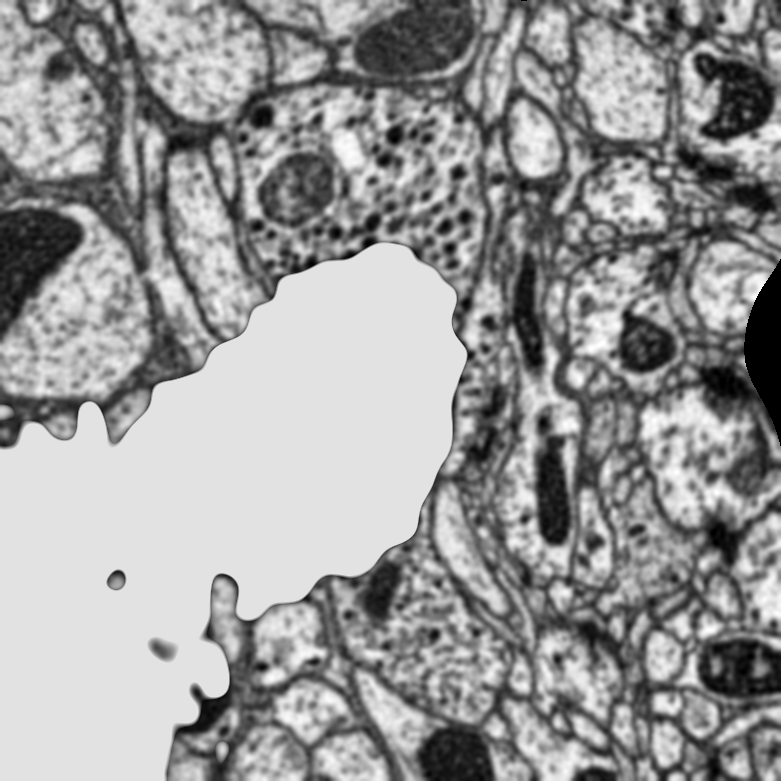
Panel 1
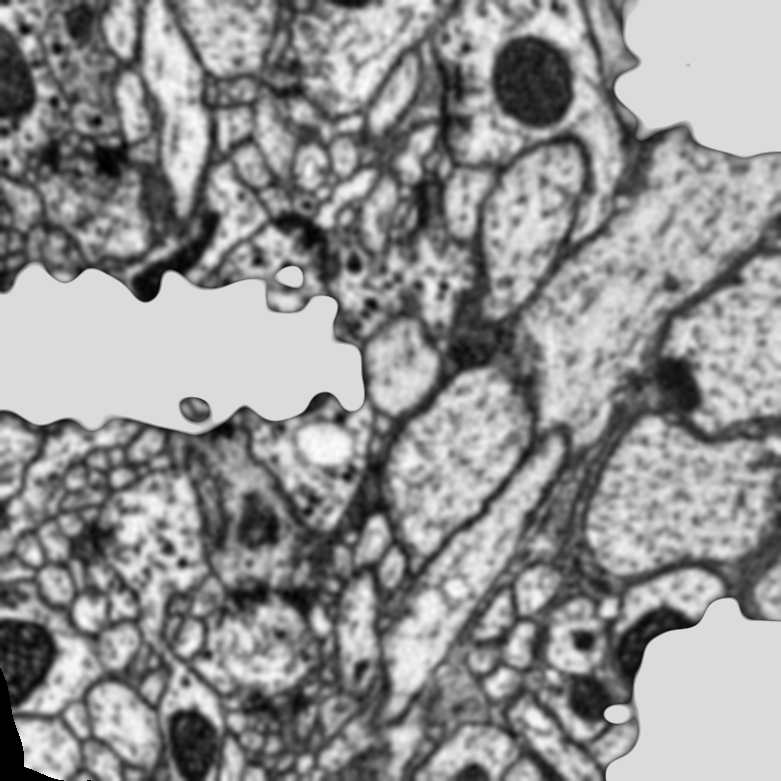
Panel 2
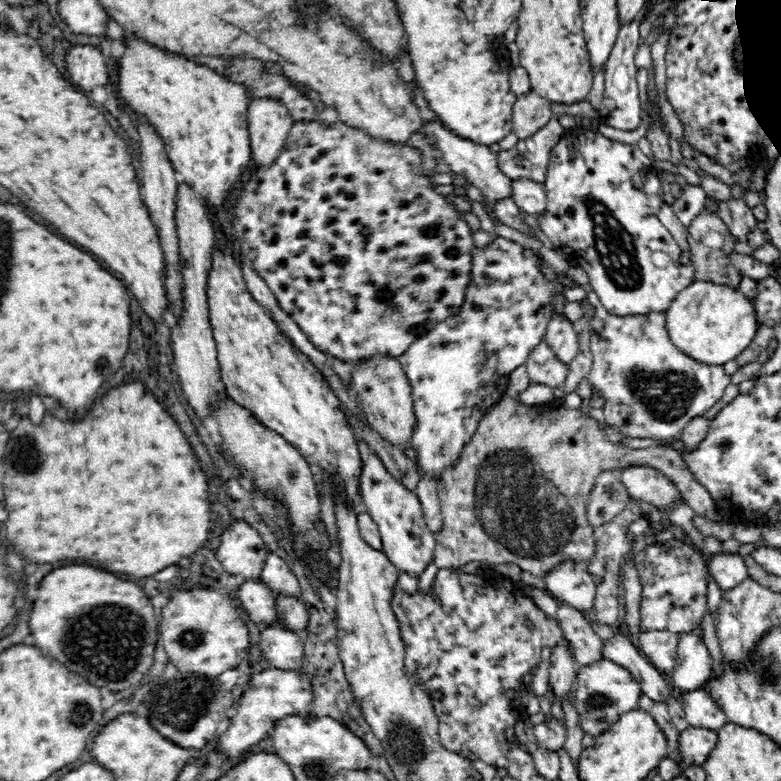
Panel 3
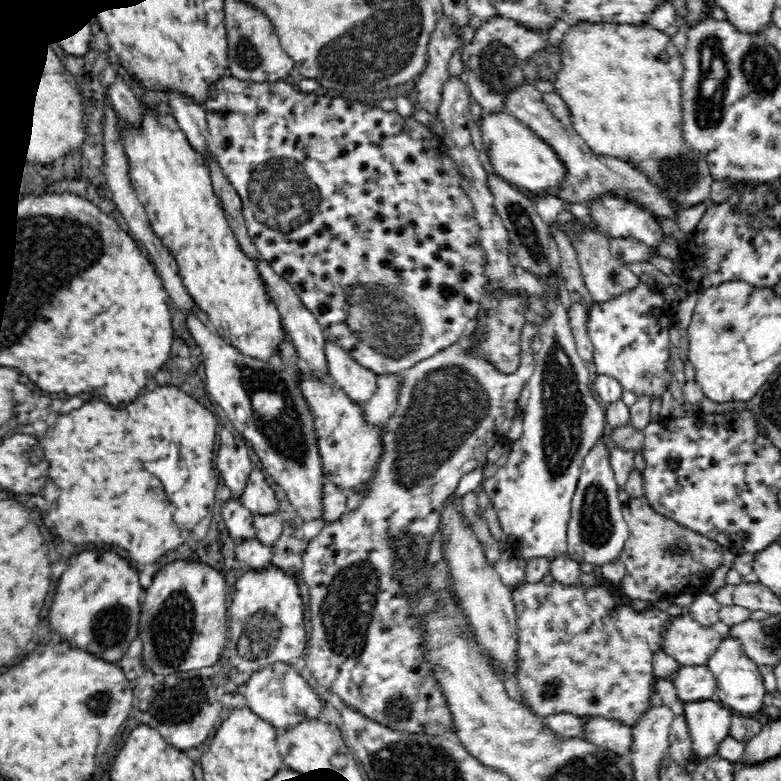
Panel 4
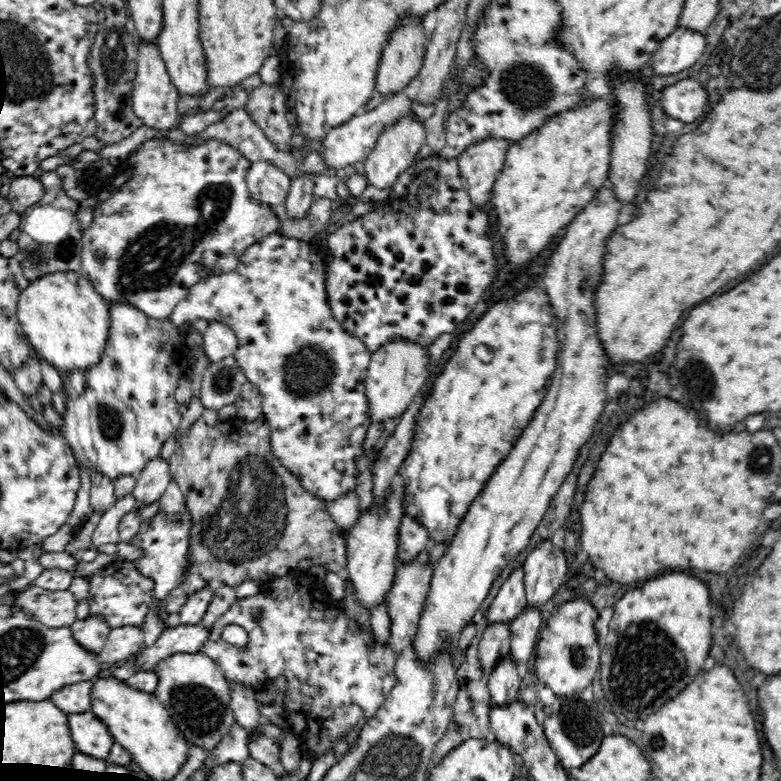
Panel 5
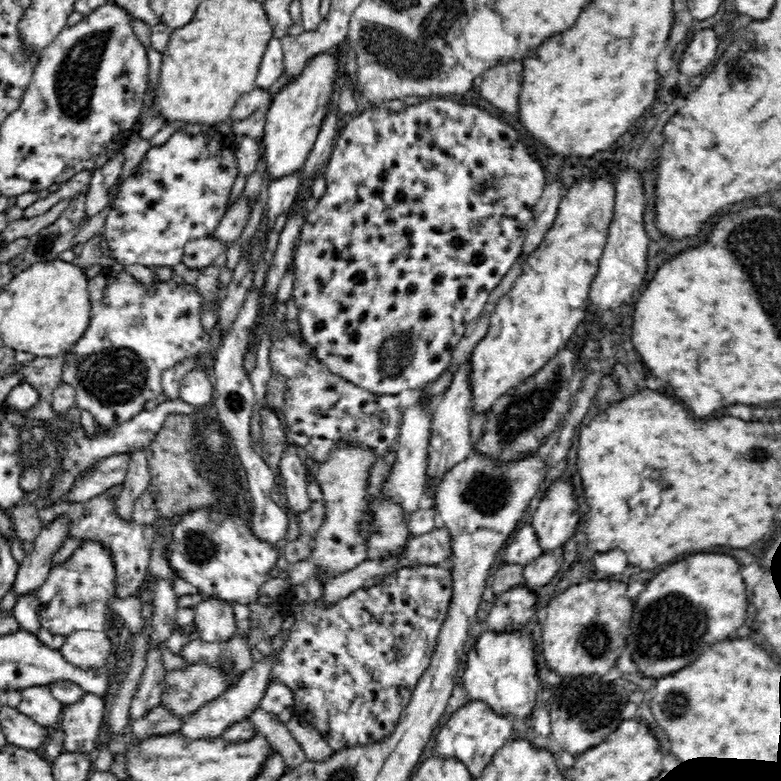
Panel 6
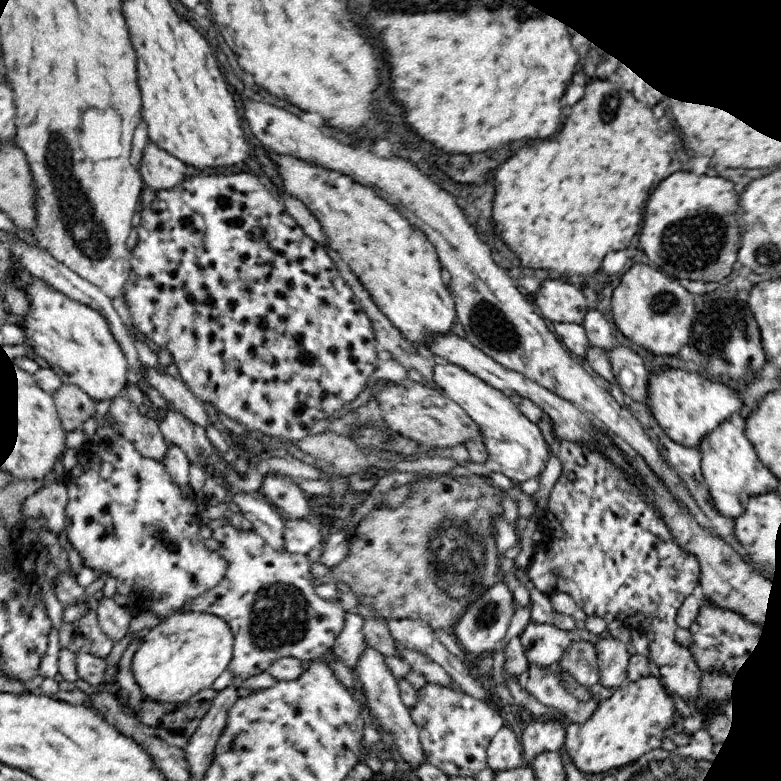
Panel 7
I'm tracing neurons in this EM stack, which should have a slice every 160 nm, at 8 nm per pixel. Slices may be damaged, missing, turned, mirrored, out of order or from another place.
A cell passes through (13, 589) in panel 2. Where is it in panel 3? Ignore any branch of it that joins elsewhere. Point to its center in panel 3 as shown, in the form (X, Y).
(777, 688)

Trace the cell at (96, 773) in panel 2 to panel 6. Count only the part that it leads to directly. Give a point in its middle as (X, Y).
(19, 731)

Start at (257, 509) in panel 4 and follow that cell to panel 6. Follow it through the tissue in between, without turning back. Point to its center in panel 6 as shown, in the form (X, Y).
(521, 550)

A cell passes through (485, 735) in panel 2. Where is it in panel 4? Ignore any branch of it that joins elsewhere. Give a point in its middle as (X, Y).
(277, 692)

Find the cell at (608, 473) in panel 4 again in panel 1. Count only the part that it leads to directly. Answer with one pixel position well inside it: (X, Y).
(594, 562)

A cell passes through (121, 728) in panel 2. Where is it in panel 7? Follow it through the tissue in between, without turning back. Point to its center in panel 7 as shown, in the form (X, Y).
(635, 720)

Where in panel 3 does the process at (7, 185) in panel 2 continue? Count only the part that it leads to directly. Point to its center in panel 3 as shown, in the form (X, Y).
(739, 217)

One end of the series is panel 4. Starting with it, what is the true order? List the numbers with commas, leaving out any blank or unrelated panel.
4, 1, 6, 7, 3, 5, 2

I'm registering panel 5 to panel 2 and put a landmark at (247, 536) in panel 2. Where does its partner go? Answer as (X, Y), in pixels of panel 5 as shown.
(256, 540)

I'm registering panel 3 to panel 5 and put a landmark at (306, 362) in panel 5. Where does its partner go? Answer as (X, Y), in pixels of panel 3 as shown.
(467, 348)

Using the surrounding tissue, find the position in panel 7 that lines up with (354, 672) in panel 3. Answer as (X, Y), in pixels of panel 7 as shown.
(664, 470)

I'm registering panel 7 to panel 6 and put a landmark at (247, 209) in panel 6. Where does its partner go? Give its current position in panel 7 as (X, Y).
(154, 447)

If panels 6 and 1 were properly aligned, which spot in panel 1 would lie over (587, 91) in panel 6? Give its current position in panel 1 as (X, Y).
(210, 86)

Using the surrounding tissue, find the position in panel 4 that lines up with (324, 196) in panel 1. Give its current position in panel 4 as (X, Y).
(307, 197)

